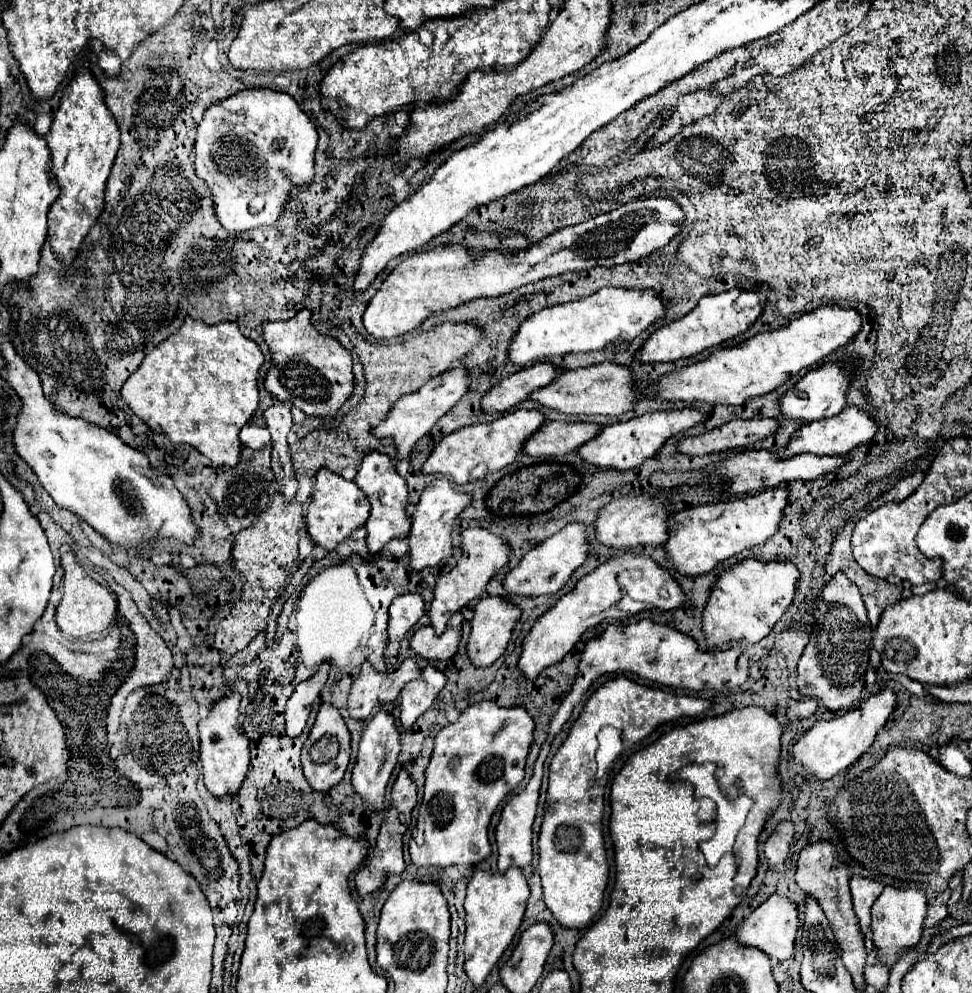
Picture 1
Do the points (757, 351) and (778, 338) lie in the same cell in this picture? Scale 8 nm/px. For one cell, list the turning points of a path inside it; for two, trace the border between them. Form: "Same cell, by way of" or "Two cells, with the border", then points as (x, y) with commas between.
Same cell, by way of (771, 348)

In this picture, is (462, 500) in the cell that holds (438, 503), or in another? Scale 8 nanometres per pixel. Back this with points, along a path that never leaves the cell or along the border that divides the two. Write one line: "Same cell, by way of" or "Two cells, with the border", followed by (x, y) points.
Same cell, by way of (451, 505)

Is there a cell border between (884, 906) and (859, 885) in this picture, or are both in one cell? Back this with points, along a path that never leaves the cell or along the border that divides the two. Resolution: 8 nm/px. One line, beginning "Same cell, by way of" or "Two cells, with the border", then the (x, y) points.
Two cells, with the border (870, 926), (872, 919), (871, 909), (873, 903), (879, 898), (879, 895), (881, 895), (881, 893), (883, 892), (884, 887)

